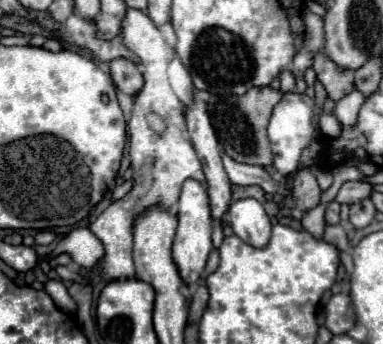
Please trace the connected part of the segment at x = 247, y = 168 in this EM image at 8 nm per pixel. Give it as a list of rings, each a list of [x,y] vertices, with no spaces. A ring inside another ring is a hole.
[[[226,154],[222,156],[222,160],[224,160],[224,170],[226,170],[232,184],[238,184],[238,186],[258,184],[268,194],[280,194],[280,196],[292,198],[292,190],[288,190],[286,184],[280,184],[280,182],[272,180],[272,176],[262,166],[240,164],[236,160],[230,160]]]

